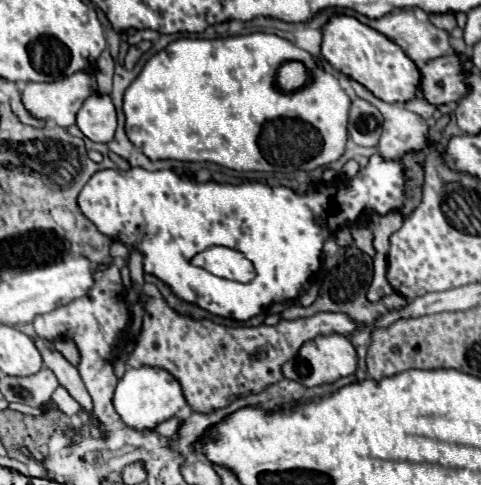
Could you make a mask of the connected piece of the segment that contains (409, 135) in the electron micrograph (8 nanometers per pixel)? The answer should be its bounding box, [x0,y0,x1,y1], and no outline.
[348,78,428,160]

